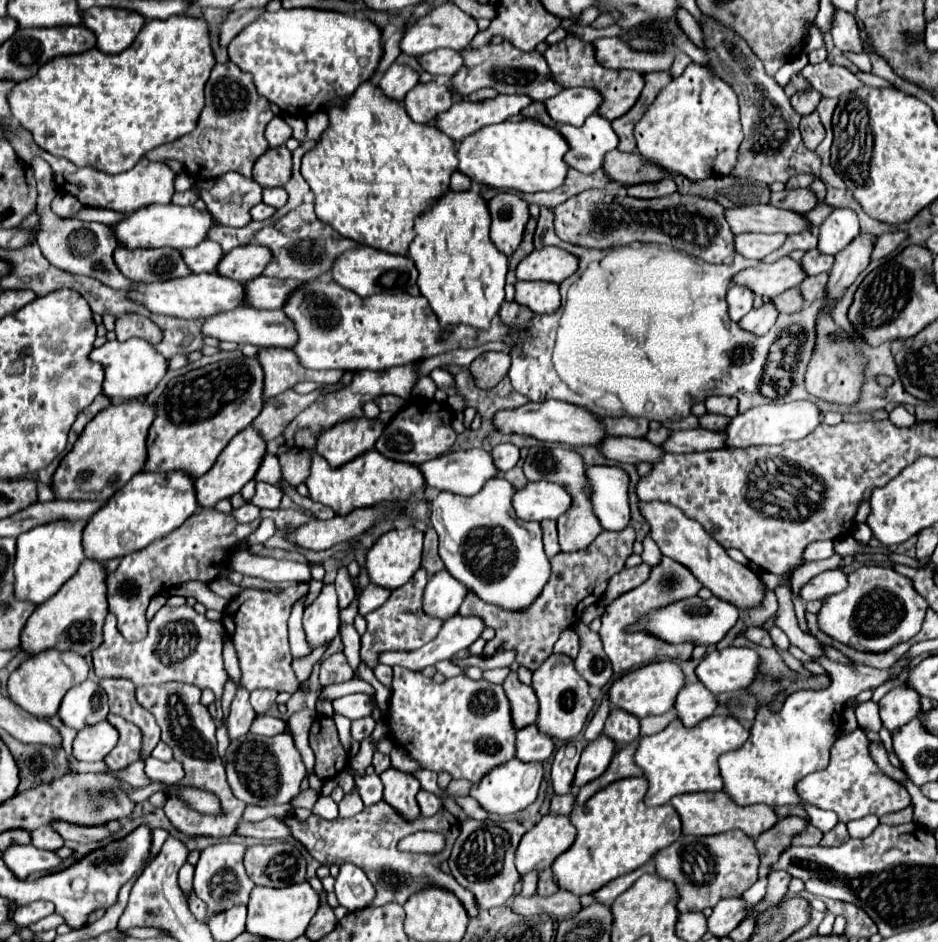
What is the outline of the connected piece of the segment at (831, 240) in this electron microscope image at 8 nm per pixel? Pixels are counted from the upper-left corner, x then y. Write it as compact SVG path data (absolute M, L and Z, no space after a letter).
M834 209L820 225L818 251L824 255L838 255L860 233L858 217L850 209Z

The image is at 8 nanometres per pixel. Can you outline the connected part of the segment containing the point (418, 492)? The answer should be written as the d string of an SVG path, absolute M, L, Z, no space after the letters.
M376 451L364 453L360 459L356 457L352 465L346 465L346 469L328 469L322 457L314 457L306 485L310 489L310 499L332 507L336 515L348 515L354 509L398 501L402 505L402 511L408 513L408 519L428 523L428 503L424 503L426 485L424 477L420 477L420 471L414 465L396 465L396 461L388 461Z

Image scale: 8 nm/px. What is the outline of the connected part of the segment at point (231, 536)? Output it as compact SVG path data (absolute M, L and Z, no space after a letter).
M200 509L192 517L188 517L184 525L168 533L168 537L152 541L152 545L130 553L128 557L122 557L120 567L106 579L110 613L116 615L120 633L124 633L128 641L140 641L148 627L146 607L154 595L164 593L178 583L210 583L220 577L228 561L228 549L232 549L232 545L254 533L258 525L260 519L242 525L230 513L218 513L216 509Z

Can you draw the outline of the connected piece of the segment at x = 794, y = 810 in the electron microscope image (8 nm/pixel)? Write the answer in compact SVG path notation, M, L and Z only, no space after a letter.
M786 805L786 807L776 807L774 809L778 813L778 817L788 817L788 815L800 815L804 819L808 819L808 813L800 807L800 805Z

